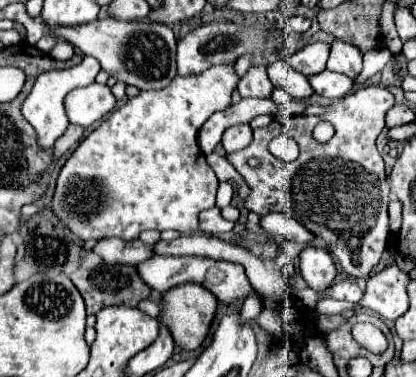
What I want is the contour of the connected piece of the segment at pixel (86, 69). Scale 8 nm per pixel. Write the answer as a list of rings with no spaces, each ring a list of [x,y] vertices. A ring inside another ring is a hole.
[[[85,57],[77,67],[71,67],[71,69],[63,69],[63,71],[47,71],[47,73],[41,73],[31,89],[31,93],[27,95],[27,99],[23,101],[21,105],[21,111],[23,111],[23,117],[35,127],[35,133],[37,133],[37,143],[39,143],[39,149],[43,151],[49,151],[53,147],[53,143],[67,131],[67,115],[65,115],[65,97],[67,93],[71,93],[73,89],[77,87],[87,87],[89,83],[95,81],[95,75],[99,73],[99,63],[97,59],[91,59],[91,57]]]

